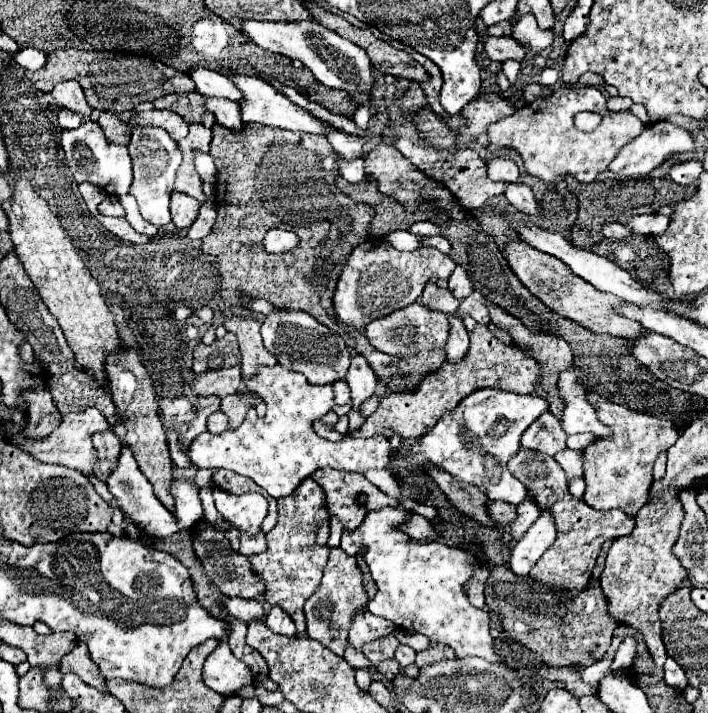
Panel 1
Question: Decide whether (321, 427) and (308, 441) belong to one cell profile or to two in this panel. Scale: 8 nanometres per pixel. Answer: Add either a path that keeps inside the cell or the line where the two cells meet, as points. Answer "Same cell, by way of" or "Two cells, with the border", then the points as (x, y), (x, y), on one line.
Two cells, with the border (332, 411), (329, 411), (325, 416), (322, 416), (313, 423), (312, 428), (319, 437), (332, 442), (338, 442), (350, 437), (369, 438), (375, 436)

